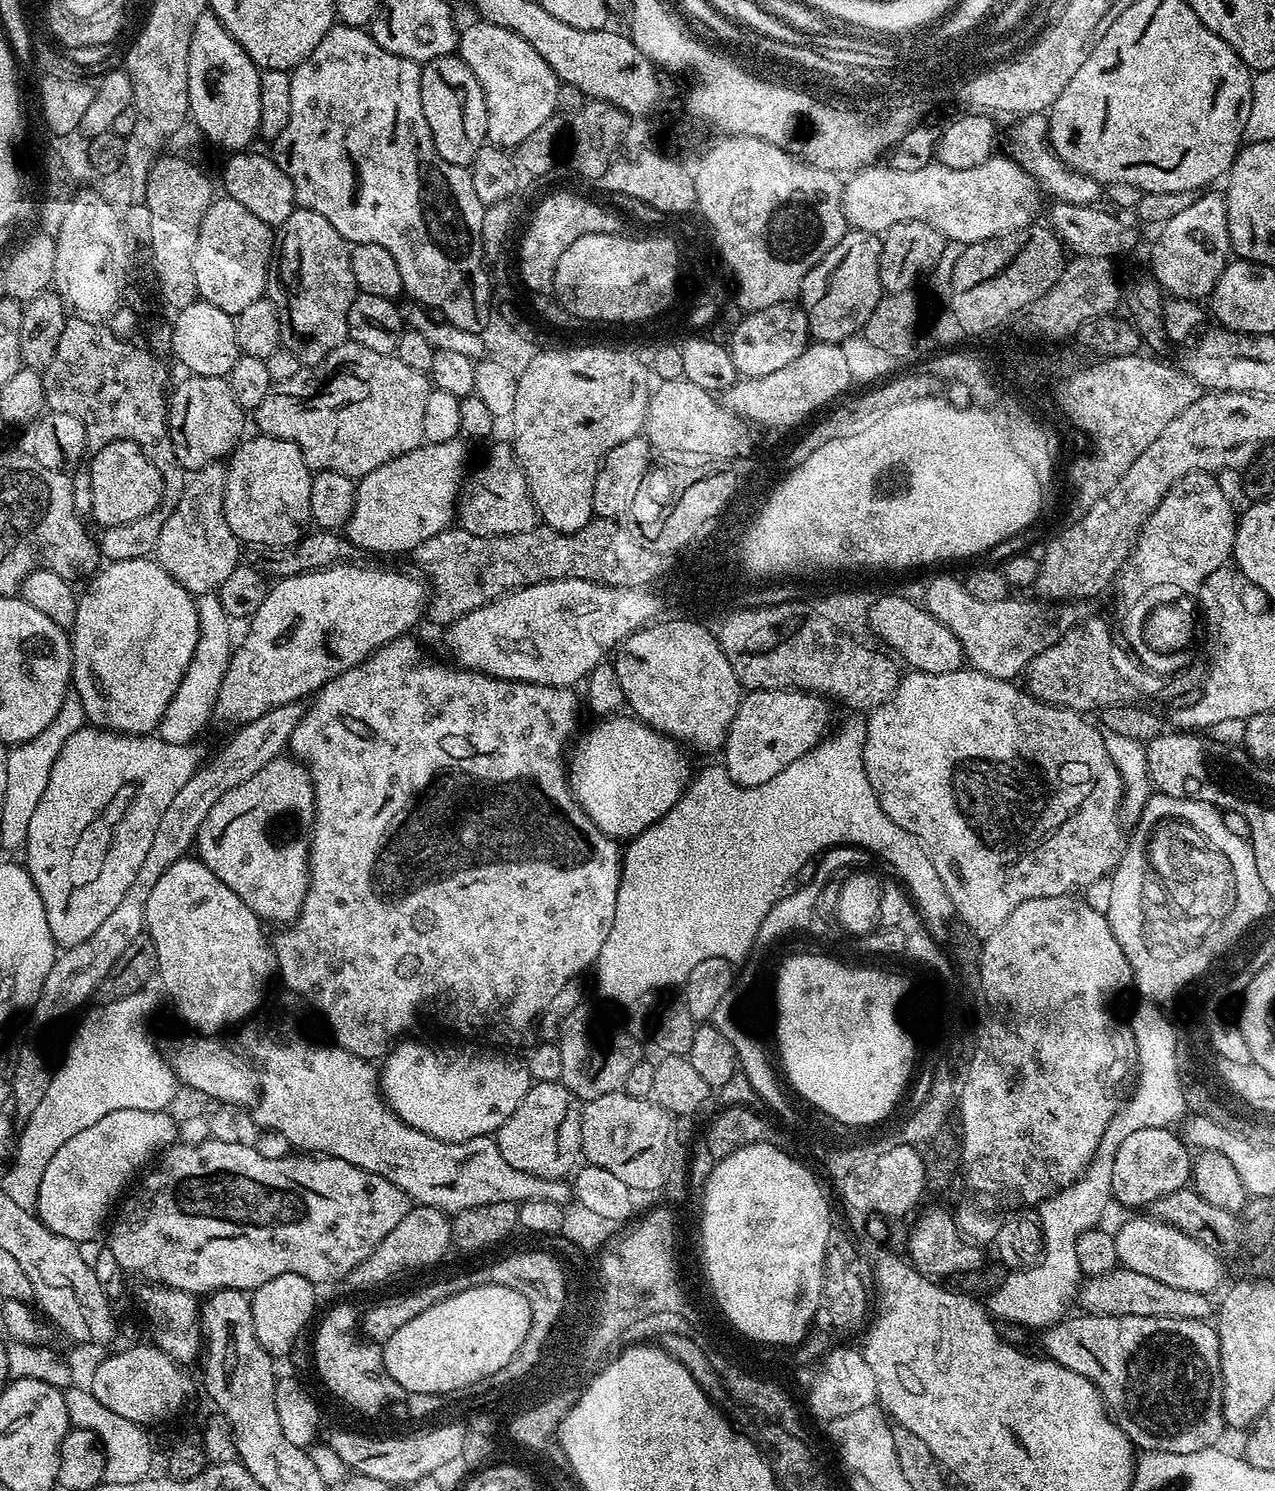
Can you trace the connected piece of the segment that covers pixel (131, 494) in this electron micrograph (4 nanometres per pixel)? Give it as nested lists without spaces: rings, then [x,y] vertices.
[[[115,440],[93,453],[93,460],[88,465],[91,476],[92,510],[91,517],[100,524],[99,527],[116,527],[143,521],[150,513],[155,512],[163,501],[163,479],[155,466],[141,452],[136,443],[129,440]]]

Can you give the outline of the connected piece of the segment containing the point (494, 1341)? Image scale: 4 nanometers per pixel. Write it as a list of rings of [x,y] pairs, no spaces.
[[[477,1283],[466,1287],[458,1294],[447,1296],[445,1300],[430,1306],[430,1310],[422,1310],[418,1318],[410,1318],[398,1334],[384,1343],[382,1351],[386,1370],[390,1378],[401,1384],[408,1394],[444,1396],[448,1392],[464,1392],[472,1384],[498,1373],[515,1358],[530,1330],[531,1308],[532,1304],[526,1302],[518,1290],[510,1290],[501,1284]]]

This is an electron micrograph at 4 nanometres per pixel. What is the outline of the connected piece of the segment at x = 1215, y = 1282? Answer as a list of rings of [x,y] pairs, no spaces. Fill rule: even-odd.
[[[1155,1218],[1147,1219],[1128,1220],[1120,1229],[1115,1229],[1117,1261],[1138,1274],[1146,1274],[1146,1278],[1156,1278],[1166,1286],[1178,1286],[1178,1290],[1215,1293],[1226,1276],[1225,1265],[1219,1257],[1174,1226]]]

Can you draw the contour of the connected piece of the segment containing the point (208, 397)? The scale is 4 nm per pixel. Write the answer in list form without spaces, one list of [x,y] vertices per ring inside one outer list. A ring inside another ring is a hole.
[[[191,374],[185,377],[173,392],[171,389],[167,401],[168,433],[181,467],[195,470],[223,461],[235,449],[245,435],[246,412],[238,406],[238,402],[234,402],[234,394],[230,394],[230,386],[225,377]]]

